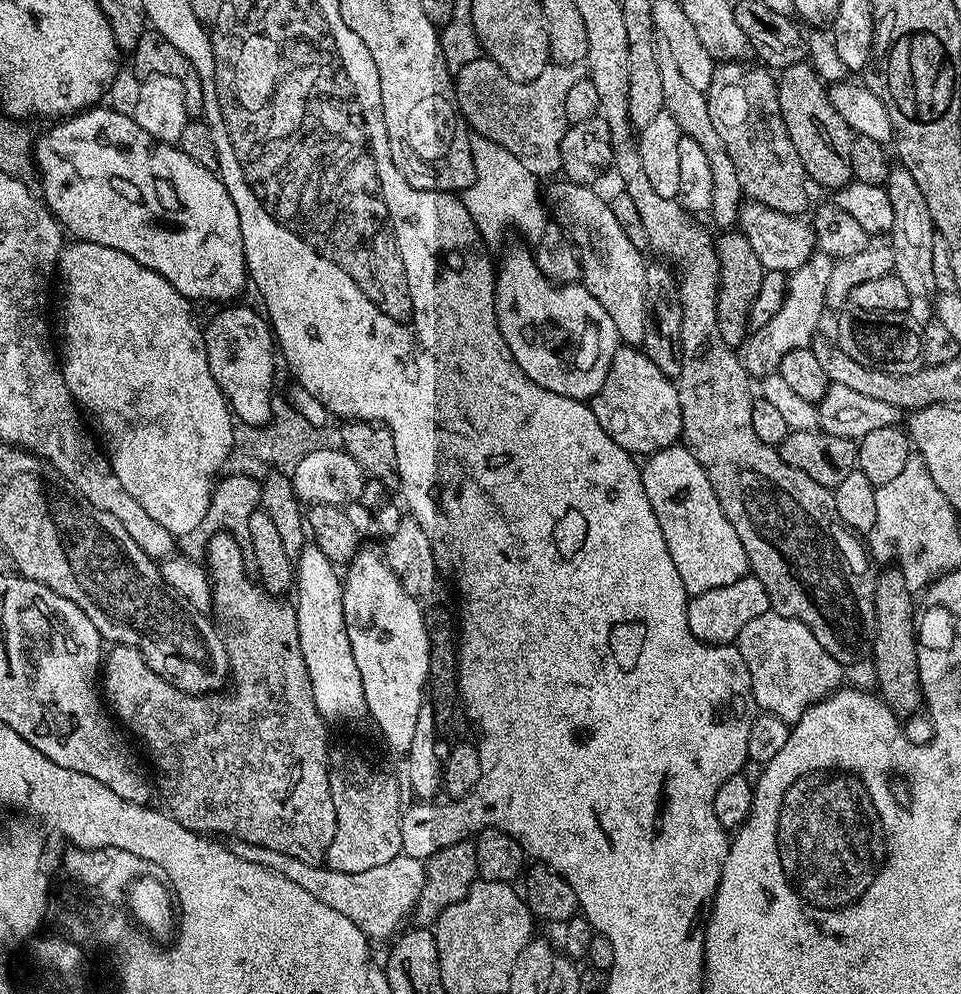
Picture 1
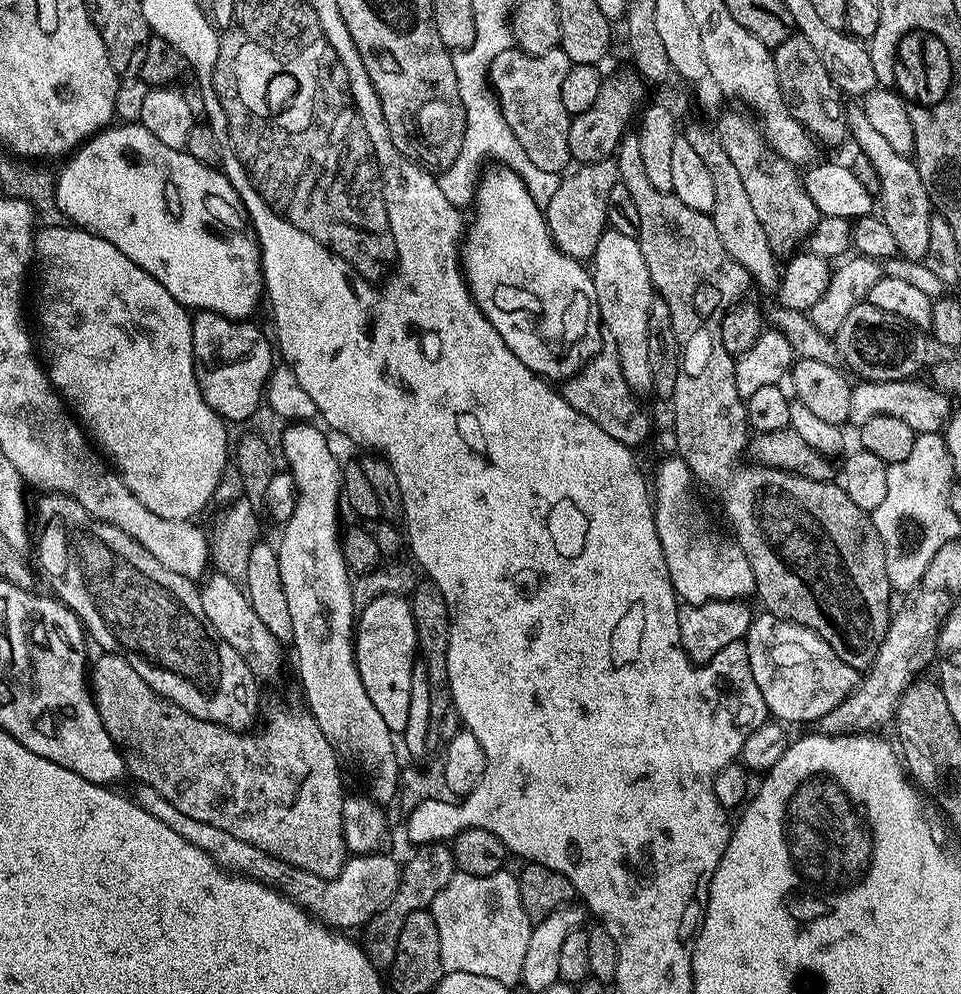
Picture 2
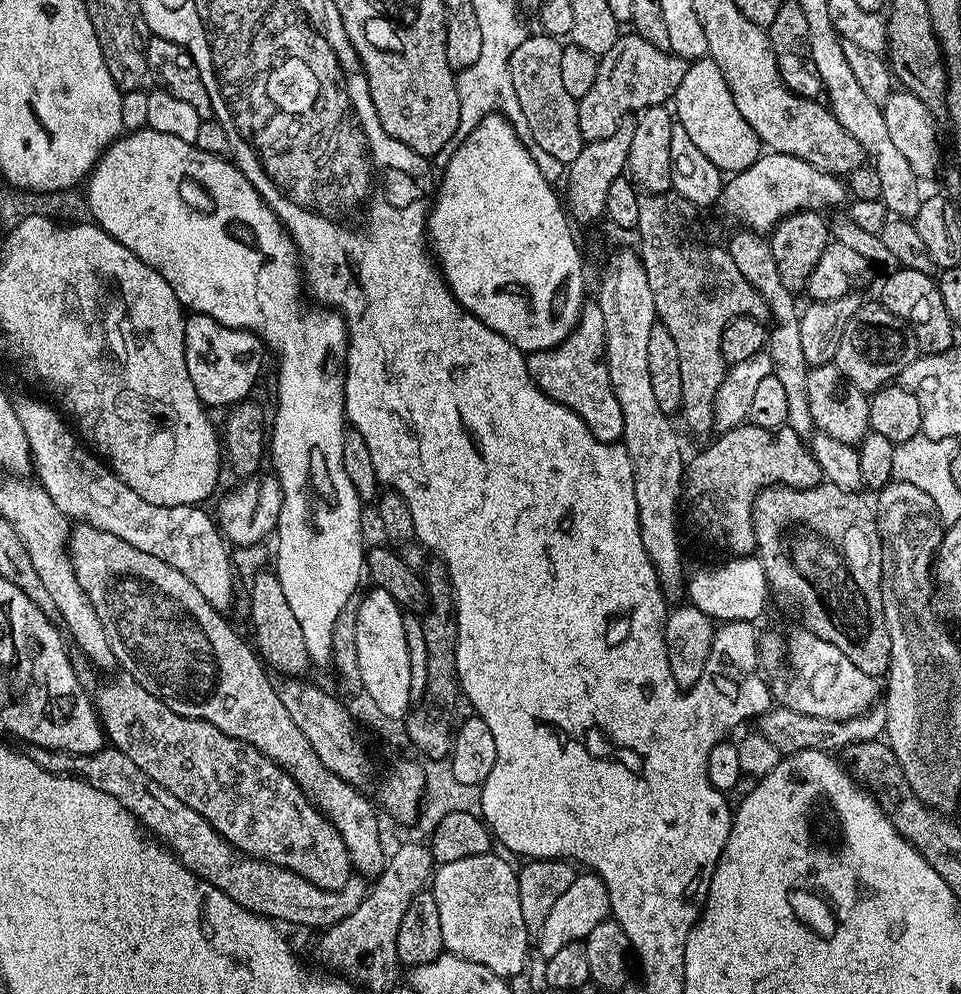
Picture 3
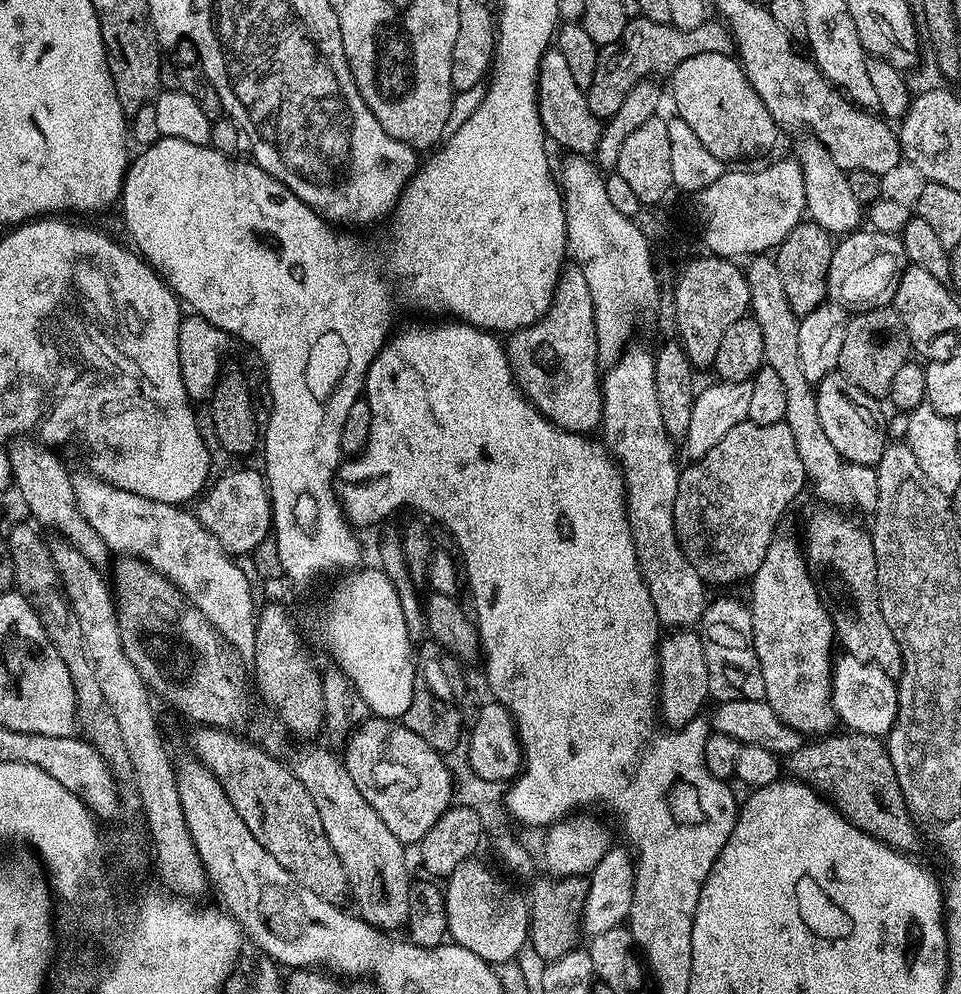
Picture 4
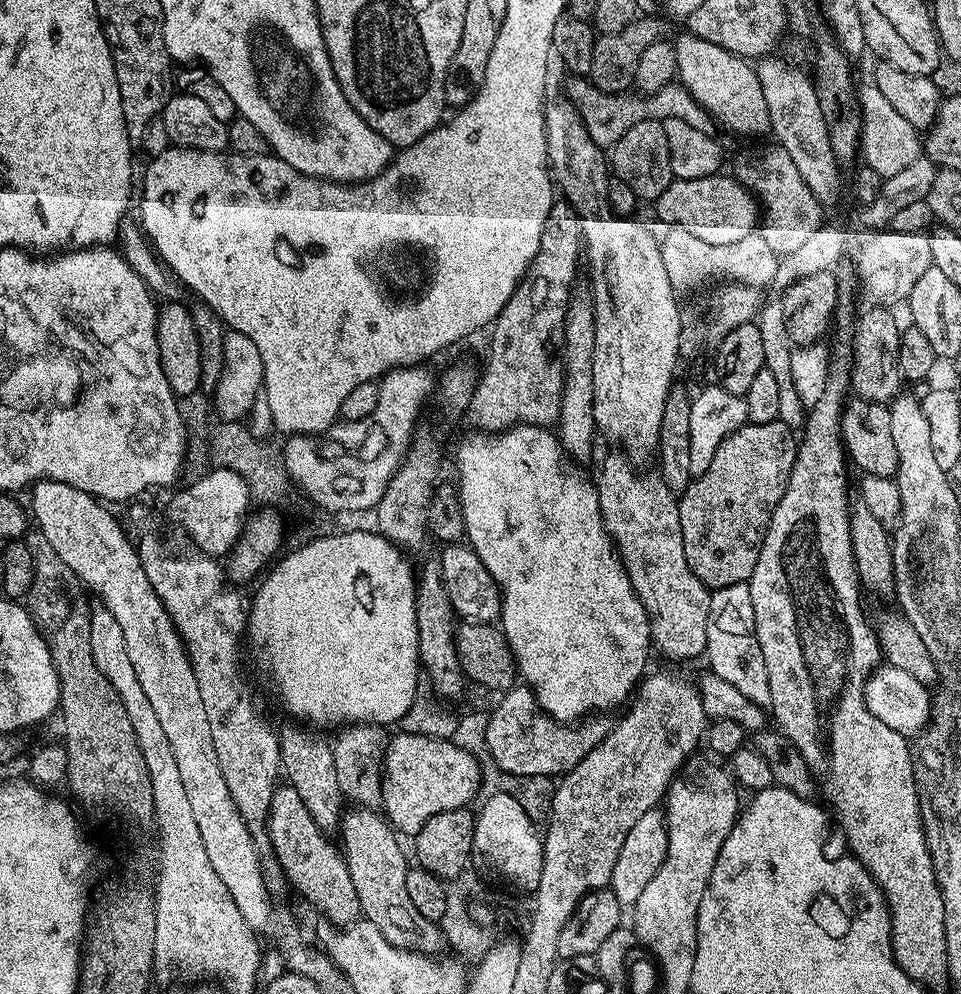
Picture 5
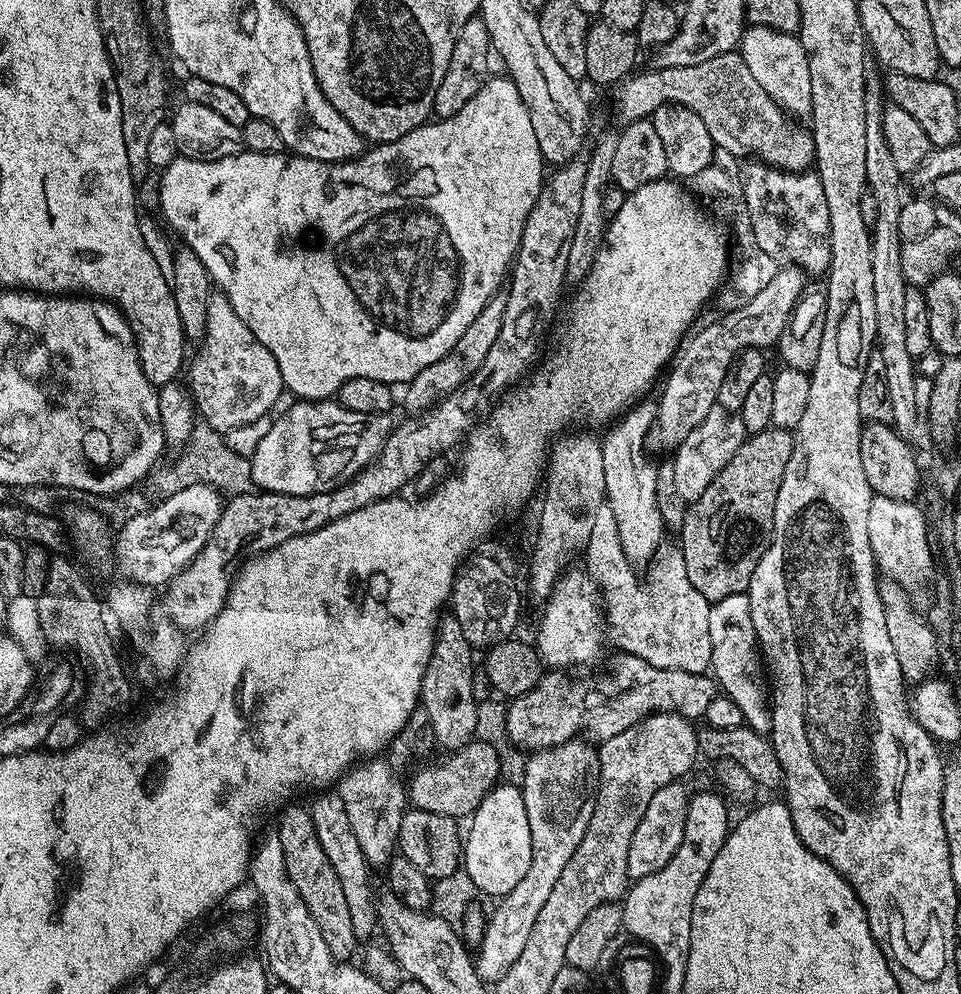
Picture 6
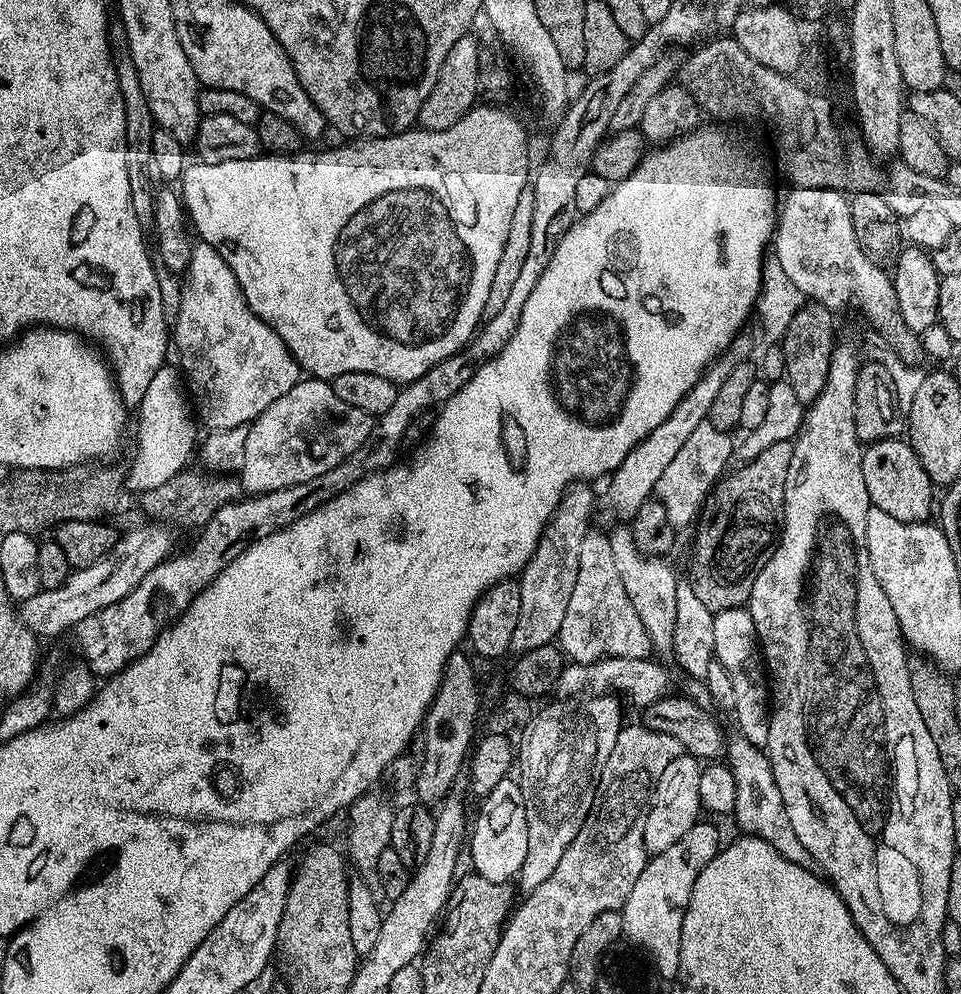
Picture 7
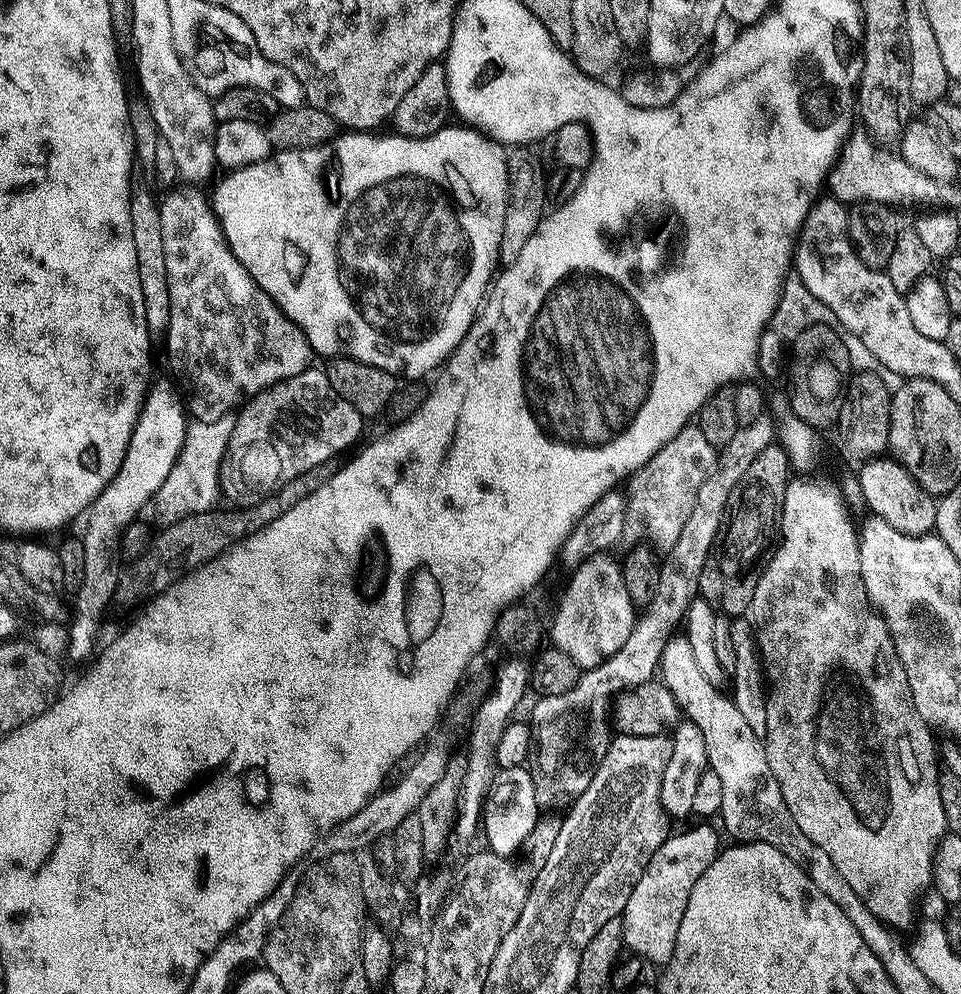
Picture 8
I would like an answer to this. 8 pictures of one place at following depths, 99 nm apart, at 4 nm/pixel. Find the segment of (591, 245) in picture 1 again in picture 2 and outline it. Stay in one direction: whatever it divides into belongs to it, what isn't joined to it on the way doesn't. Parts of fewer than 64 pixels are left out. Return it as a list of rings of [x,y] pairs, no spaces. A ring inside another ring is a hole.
[[[605,230],[600,235],[596,253],[592,255],[590,271],[600,307],[600,322],[614,346],[618,346],[618,362],[622,362],[622,374],[633,392],[647,393],[652,387],[647,330],[654,289],[650,282],[650,270],[646,270],[646,258],[642,258],[639,239]]]

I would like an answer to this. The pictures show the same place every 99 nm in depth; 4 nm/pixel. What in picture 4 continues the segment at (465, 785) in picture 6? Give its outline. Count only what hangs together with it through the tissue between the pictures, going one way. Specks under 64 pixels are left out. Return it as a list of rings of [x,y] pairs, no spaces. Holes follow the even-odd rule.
[[[369,718],[359,725],[347,737],[342,759],[344,769],[354,778],[358,790],[362,790],[362,798],[374,806],[378,818],[386,822],[390,834],[398,838],[405,846],[419,845],[420,840],[438,822],[438,818],[446,811],[454,800],[454,772],[444,765],[445,757],[433,750],[414,730],[407,728],[403,722],[393,722],[383,718]]]

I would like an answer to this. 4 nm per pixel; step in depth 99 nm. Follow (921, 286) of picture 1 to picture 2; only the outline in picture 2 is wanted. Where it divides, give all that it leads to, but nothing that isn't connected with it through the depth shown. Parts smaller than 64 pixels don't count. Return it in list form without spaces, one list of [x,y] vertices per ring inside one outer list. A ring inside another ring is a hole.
[[[849,107],[846,115],[850,140],[857,144],[858,152],[870,160],[881,180],[878,212],[886,226],[890,226],[890,234],[894,234],[897,253],[906,259],[923,261],[924,255],[928,252],[930,218],[934,215],[934,209],[926,194],[926,186],[922,186],[922,174],[918,174],[915,159],[893,150],[890,142],[886,142],[886,138],[878,134],[878,129],[870,126],[870,118],[866,118],[863,107]]]

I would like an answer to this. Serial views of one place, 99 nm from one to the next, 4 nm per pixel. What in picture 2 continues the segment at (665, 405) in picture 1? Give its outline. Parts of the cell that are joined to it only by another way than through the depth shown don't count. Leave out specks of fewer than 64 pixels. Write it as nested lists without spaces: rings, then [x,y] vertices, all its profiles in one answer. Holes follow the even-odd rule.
[[[612,339],[603,341],[602,347],[575,376],[571,376],[562,384],[562,395],[578,414],[586,414],[590,422],[598,422],[610,438],[618,438],[618,442],[629,446],[637,446],[648,436],[652,428],[652,420],[648,412],[639,404],[637,393],[626,382],[622,374],[622,362],[618,362],[618,346]]]

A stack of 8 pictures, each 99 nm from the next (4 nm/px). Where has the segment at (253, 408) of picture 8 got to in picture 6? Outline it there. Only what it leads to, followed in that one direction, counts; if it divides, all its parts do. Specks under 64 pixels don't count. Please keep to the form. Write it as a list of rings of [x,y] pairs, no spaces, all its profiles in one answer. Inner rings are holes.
[[[331,399],[321,400],[302,400],[299,402],[292,402],[292,405],[285,410],[279,417],[278,415],[273,419],[270,431],[266,434],[266,438],[262,438],[262,442],[258,442],[258,450],[254,450],[251,459],[252,464],[252,483],[257,489],[265,492],[277,492],[278,494],[314,494],[315,492],[329,492],[337,488],[339,484],[344,484],[350,478],[354,478],[364,469],[365,463],[376,459],[378,453],[382,450],[382,446],[386,442],[386,438],[391,434],[394,427],[394,420],[391,415],[379,412],[378,414],[358,414],[346,410],[339,402],[333,402]]]

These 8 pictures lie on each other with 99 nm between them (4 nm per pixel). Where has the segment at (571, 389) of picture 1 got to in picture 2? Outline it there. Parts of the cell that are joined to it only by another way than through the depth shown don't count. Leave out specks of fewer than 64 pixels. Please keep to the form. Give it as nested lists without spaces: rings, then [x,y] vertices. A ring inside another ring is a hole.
[[[496,166],[493,172],[485,171],[479,177],[478,187],[474,197],[474,209],[476,217],[470,220],[466,228],[466,239],[462,244],[462,271],[464,279],[468,281],[468,288],[472,292],[474,302],[482,310],[482,314],[502,334],[502,342],[510,346],[510,350],[529,370],[538,376],[544,377],[549,382],[563,382],[575,376],[602,347],[602,325],[600,322],[600,307],[598,298],[594,290],[591,271],[581,261],[572,260],[566,254],[562,254],[556,248],[556,243],[552,241],[552,235],[548,230],[548,224],[544,220],[544,209],[536,204],[530,194],[530,190],[522,182],[522,178],[511,168]]]

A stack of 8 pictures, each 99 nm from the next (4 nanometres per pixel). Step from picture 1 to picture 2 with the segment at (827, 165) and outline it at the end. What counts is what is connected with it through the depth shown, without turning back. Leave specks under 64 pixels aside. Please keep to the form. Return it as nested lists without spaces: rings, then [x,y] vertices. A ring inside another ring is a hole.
[[[794,32],[773,49],[773,56],[779,90],[792,116],[821,143],[838,144],[843,138],[845,140],[848,131],[844,96],[819,61],[814,46],[810,45],[804,35]]]

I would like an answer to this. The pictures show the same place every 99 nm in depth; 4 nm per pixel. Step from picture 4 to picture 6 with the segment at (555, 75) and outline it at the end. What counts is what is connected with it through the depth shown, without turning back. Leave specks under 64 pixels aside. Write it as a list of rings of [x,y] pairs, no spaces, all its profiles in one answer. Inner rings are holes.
[[[739,51],[718,54],[718,58],[694,66],[649,67],[647,71],[637,71],[619,85],[616,112],[624,124],[649,119],[658,106],[681,104],[702,118],[715,147],[730,150],[739,158],[762,160],[789,174],[813,167],[816,147],[811,131],[807,127],[799,128],[797,121],[776,104],[750,74]]]

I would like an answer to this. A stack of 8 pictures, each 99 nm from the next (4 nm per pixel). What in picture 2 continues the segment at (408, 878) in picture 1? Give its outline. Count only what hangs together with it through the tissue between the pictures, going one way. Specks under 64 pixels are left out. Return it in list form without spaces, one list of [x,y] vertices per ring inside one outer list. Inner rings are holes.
[[[143,786],[137,787],[137,789],[137,792],[134,793],[136,803],[150,814],[154,814],[154,818],[166,822],[166,826],[170,826],[170,830],[174,830],[174,834],[182,834],[182,838],[186,838],[186,842],[190,842],[194,846],[198,846],[198,850],[210,854],[214,858],[214,862],[221,868],[233,874],[248,876],[251,880],[257,880],[258,883],[265,884],[268,888],[275,888],[277,892],[289,896],[299,908],[306,909],[321,924],[326,924],[329,928],[337,930],[363,929],[368,921],[376,917],[390,902],[390,898],[400,885],[402,868],[399,863],[396,865],[396,860],[392,856],[356,854],[345,859],[342,870],[333,880],[318,878],[318,874],[310,874],[298,866],[290,866],[286,862],[282,862],[282,858],[274,858],[266,850],[258,850],[258,846],[250,846],[250,842],[242,842],[242,838],[234,838],[234,834],[226,834],[226,830],[218,830],[218,826],[210,826],[210,822],[198,822],[198,818],[190,818],[187,814],[182,814],[182,810],[174,810],[174,806],[170,806],[170,802],[166,802],[166,798],[162,798],[162,794],[158,794],[158,790]]]

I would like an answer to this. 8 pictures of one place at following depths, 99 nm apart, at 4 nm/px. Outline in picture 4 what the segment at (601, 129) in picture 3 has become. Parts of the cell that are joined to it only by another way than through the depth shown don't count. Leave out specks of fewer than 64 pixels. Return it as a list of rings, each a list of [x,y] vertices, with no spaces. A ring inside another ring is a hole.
[[[643,18],[629,19],[618,42],[603,45],[598,51],[598,66],[594,66],[594,82],[586,90],[588,105],[595,116],[607,118],[622,106],[626,94],[640,80],[655,77],[655,72],[671,74],[686,58],[696,54],[729,54],[733,51],[732,33],[723,23],[705,22],[694,30],[683,32],[672,24],[650,22]]]

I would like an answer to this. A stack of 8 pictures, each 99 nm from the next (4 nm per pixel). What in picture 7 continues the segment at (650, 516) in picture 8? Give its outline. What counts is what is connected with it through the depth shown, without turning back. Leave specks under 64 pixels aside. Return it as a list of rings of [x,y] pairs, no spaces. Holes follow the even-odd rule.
[[[710,422],[700,424],[698,430],[694,430],[694,434],[686,438],[682,450],[678,450],[678,455],[670,461],[670,466],[666,466],[662,478],[658,478],[654,496],[666,508],[669,522],[674,529],[681,530],[691,520],[693,523],[699,517],[710,493],[725,475],[724,467],[727,466],[728,459],[730,461],[733,459],[734,440],[731,440],[732,438],[729,433],[714,427]]]

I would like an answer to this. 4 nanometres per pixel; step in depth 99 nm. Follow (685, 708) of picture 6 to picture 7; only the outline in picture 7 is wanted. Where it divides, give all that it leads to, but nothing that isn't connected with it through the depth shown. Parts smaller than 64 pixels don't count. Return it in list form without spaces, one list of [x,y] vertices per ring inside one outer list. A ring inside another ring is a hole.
[[[606,656],[593,664],[569,663],[560,681],[556,684],[555,691],[564,698],[576,698],[579,692],[584,694],[616,694],[621,692],[637,710],[650,707],[662,697],[669,695],[668,672],[660,664],[655,664],[652,658],[635,660],[634,658],[622,658],[621,656]]]

